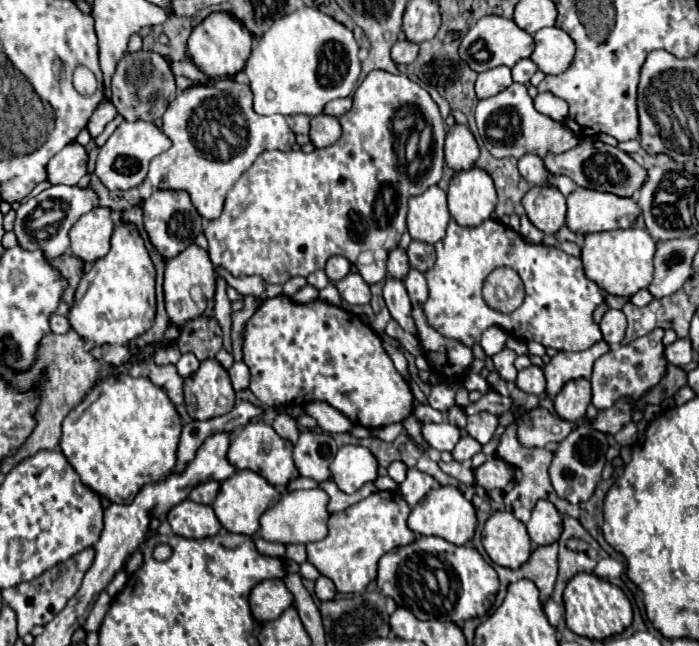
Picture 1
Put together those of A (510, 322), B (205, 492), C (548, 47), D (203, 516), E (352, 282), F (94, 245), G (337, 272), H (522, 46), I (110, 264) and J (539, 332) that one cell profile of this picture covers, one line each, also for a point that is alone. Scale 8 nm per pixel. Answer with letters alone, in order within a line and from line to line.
A J
B
C
D
E
F
G
H
I

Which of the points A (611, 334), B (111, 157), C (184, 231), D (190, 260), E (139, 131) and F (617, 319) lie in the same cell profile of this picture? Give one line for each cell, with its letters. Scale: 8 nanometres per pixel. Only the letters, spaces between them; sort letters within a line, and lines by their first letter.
A F
B E
C
D

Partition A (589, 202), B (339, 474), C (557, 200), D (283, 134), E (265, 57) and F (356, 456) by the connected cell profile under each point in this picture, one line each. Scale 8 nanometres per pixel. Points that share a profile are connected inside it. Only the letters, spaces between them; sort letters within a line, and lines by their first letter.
A
B F
C
D
E

